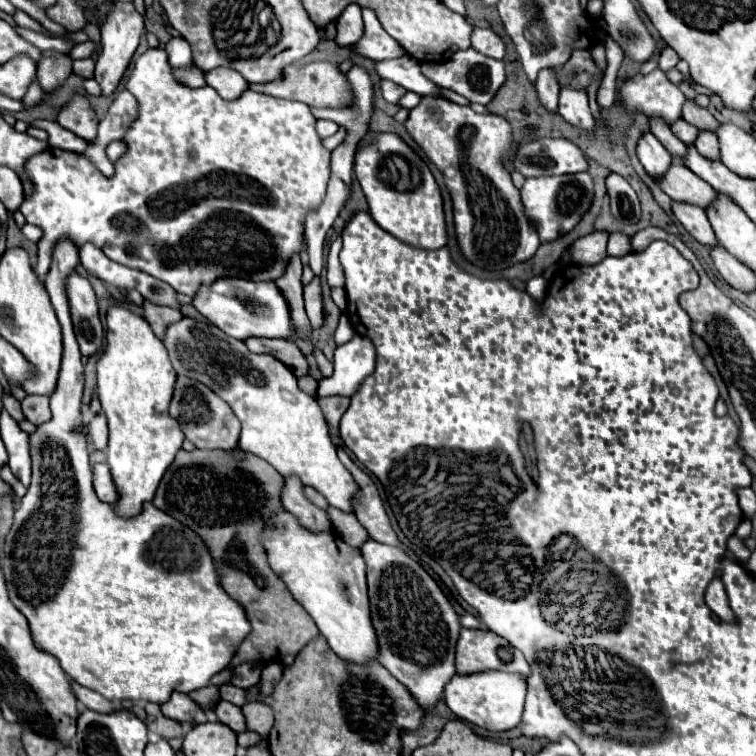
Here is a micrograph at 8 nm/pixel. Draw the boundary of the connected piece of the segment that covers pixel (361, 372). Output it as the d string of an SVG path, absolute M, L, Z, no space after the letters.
M354 337L344 345L336 347L334 375L318 383L318 395L346 395L356 391L356 385L374 371L376 349L366 337Z

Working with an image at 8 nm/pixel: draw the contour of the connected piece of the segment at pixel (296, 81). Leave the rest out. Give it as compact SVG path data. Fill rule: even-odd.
M308 63L304 67L288 65L288 67L284 67L280 79L262 83L262 85L248 85L248 89L258 91L258 93L268 93L274 97L304 101L306 105L314 105L314 107L340 107L340 105L348 103L348 99L352 97L346 75L342 75L338 71L336 63Z

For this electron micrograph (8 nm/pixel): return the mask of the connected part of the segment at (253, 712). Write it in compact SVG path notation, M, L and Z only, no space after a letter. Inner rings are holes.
M254 701L247 702L241 709L246 717L246 729L256 731L258 735L268 735L274 723L274 714L270 711L270 707Z

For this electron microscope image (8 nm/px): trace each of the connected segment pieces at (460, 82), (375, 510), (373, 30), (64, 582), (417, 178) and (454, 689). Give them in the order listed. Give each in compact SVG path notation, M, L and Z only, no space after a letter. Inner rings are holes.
M472 47L466 51L456 51L448 61L444 63L422 63L422 73L434 81L436 85L444 89L452 89L460 95L464 95L468 101L476 101L482 105L488 105L492 97L498 93L498 89L506 81L506 71L504 71L504 61L496 61L490 57L484 57L476 53Z
M338 449L338 457L344 463L344 467L352 473L356 485L360 487L360 491L354 495L354 515L362 523L362 527L368 531L368 537L378 543L400 545L372 479L346 455L344 449Z
M364 9L362 19L364 19L364 35L360 37L358 43L352 45L354 53L374 59L374 61L396 59L396 57L404 55L404 49L396 41L392 41L392 37L388 37L386 31L380 27L376 13Z
M62 237L54 245L52 269L46 275L46 291L64 335L62 369L56 391L50 395L52 419L40 423L36 431L28 435L32 483L6 535L2 571L10 601L28 619L34 645L56 657L72 681L110 701L130 699L162 705L172 691L190 693L206 687L208 681L230 663L236 647L244 635L248 635L248 619L244 619L244 609L220 591L208 547L200 543L200 537L190 527L184 527L152 503L146 503L140 515L120 519L112 505L100 503L92 491L86 425L80 411L84 367L64 295L64 279L76 265L78 247L72 239Z
M380 133L372 137L372 141L356 153L354 173L366 195L368 213L378 227L412 247L440 249L446 245L440 189L428 165L398 135Z
M502 671L454 675L444 689L444 701L456 717L496 733L508 731L520 723L524 695L526 695L526 681L520 675L510 675Z

